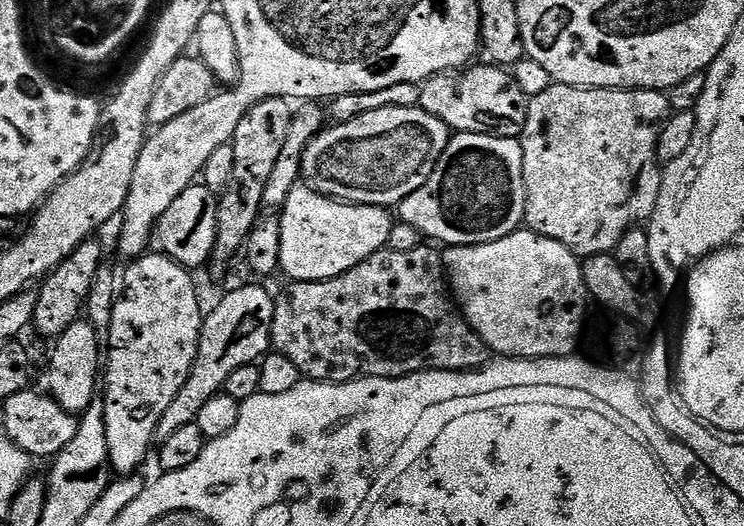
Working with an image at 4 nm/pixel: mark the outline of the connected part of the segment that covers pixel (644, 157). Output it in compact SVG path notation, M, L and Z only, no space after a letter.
M552 83L542 94L531 97L528 101L528 113L526 114L526 126L524 133L519 136L522 146L522 170L526 182L526 214L524 224L527 231L536 232L540 236L550 238L562 246L566 246L578 258L589 256L602 256L611 253L616 243L631 228L643 225L651 220L652 212L658 202L658 194L662 190L662 178L664 173L658 159L658 140L660 130L665 120L670 115L668 97L663 91L655 88L579 88L578 86L566 86L565 84Z

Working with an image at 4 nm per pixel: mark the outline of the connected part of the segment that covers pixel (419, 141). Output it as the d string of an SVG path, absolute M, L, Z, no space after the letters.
M419 106L371 109L346 120L345 124L325 127L312 139L304 151L300 171L308 187L314 191L350 204L373 204L387 209L400 205L418 190L418 186L428 181L430 174L434 174L450 139L446 122L434 118L434 114L426 114Z

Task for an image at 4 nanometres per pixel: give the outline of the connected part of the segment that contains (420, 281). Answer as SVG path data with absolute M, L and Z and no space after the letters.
M421 246L414 250L381 250L375 252L370 258L358 262L346 274L338 274L329 280L297 280L287 285L284 297L276 300L274 310L274 322L272 323L272 348L277 352L283 352L294 366L298 366L301 377L306 380L317 380L323 384L345 384L351 380L362 380L365 376L370 378L402 378L415 372L475 372L477 368L483 368L490 360L490 349L486 342L475 330L468 325L468 321L458 311L453 297L450 295L449 285L446 283L444 270L444 257L439 251Z

